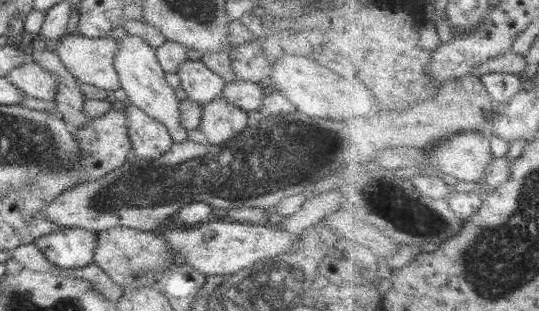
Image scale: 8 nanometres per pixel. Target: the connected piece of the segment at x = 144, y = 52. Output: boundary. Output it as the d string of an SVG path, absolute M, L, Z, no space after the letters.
M127 35L118 41L118 49L114 54L114 69L120 78L120 88L126 92L131 105L158 120L167 127L173 142L187 140L187 130L180 125L180 100L175 96L175 89L165 81L165 71L161 68L156 57L156 48L139 36Z

